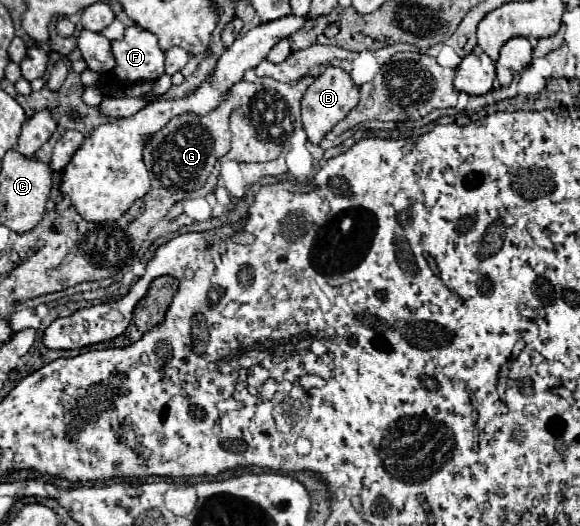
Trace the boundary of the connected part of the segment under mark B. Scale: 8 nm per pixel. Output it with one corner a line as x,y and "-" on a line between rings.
327,66
327,70
315,78
315,82
305,90
301,98
301,118
303,118
303,130
307,132
309,142
319,144
323,136
339,122
343,120
355,106
359,104
359,86
351,80
351,76
335,66

